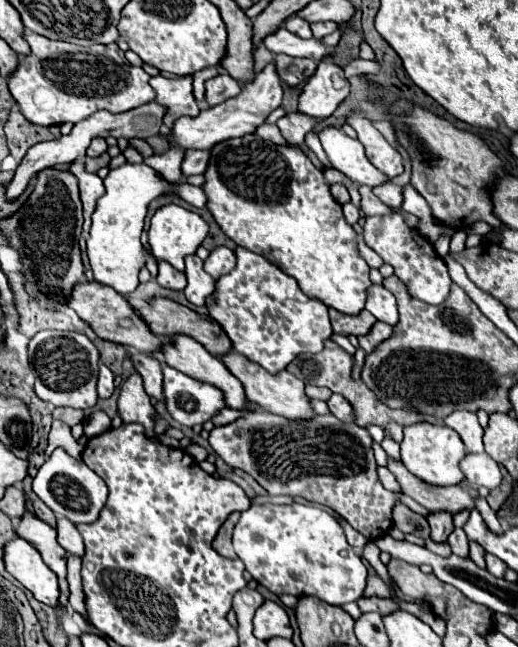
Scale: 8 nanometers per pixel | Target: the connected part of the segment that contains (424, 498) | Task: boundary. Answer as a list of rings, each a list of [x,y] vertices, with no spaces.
[[[388,457],[386,465],[396,481],[402,487],[402,493],[424,505],[428,511],[450,511],[452,515],[460,509],[474,509],[474,497],[478,491],[466,491],[458,485],[452,487],[438,487],[438,485],[426,485],[426,481],[418,481],[400,461]]]

